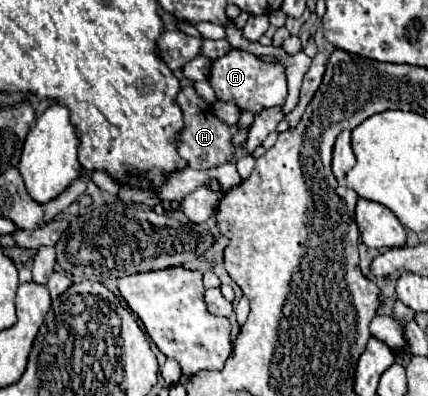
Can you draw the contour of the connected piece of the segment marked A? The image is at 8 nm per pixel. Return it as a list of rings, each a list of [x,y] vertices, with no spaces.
[[[230,49],[224,57],[212,63],[210,85],[220,101],[234,103],[240,111],[250,111],[254,115],[270,107],[284,107],[288,97],[284,67],[280,63],[268,63],[242,49]]]

